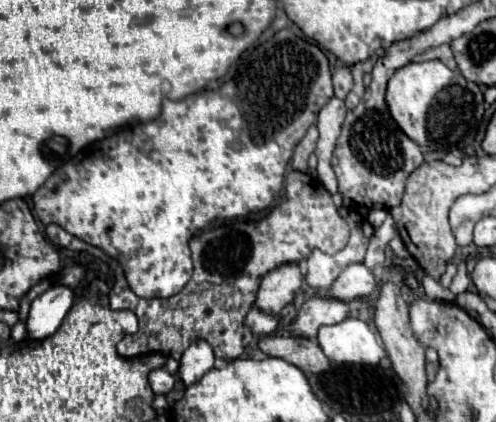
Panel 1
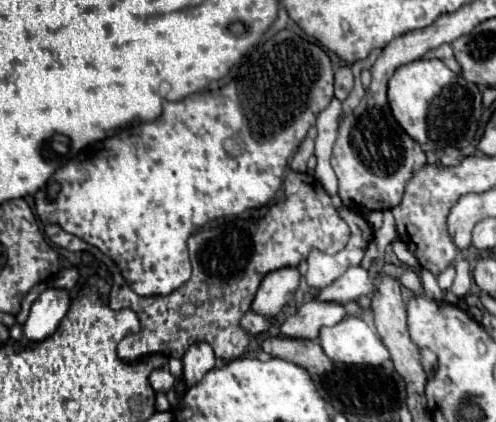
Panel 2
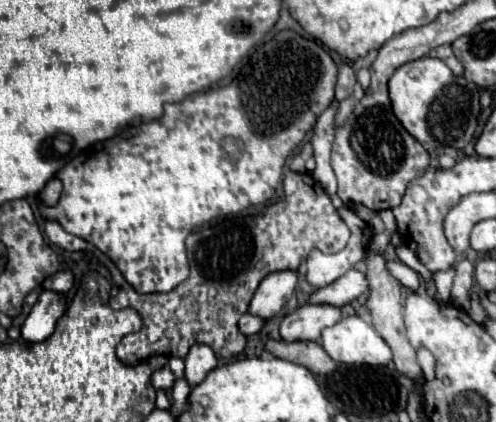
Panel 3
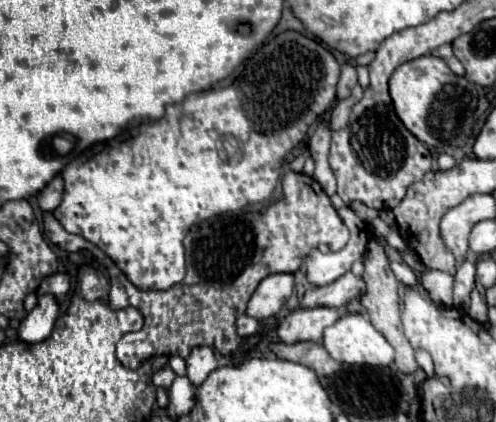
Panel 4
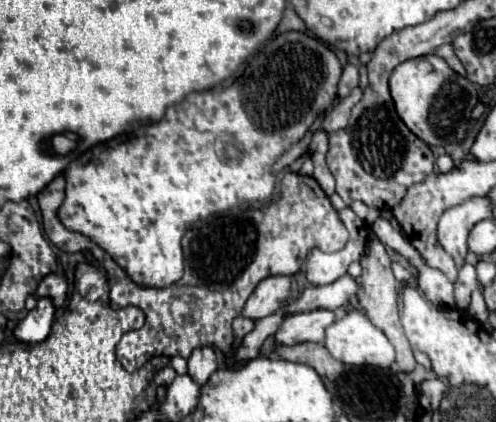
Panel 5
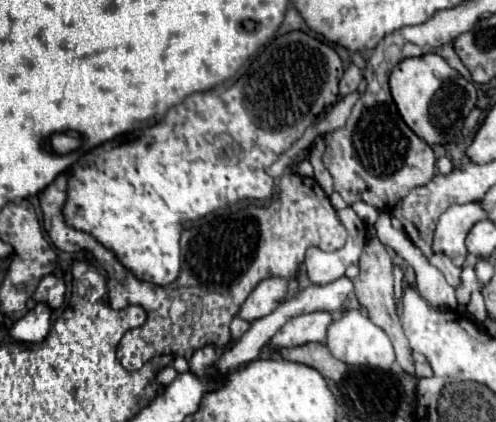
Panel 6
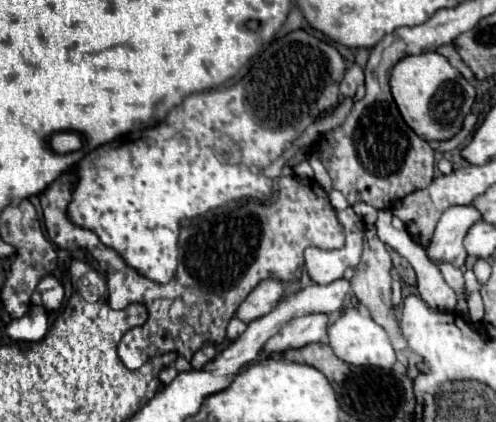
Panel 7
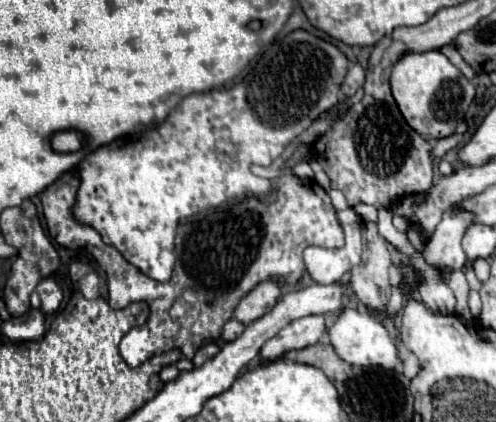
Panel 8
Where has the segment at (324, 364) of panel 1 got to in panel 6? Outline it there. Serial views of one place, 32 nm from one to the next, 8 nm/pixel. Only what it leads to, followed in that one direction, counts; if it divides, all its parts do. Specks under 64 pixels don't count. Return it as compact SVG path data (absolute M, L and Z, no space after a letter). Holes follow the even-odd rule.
M304 344L304 346L296 346L296 348L284 348L284 350L280 350L280 356L290 362L308 364L308 366L316 368L324 378L334 380L334 382L340 382L348 370L348 366L344 362L340 362L338 358L332 356L332 352L328 350L326 344Z

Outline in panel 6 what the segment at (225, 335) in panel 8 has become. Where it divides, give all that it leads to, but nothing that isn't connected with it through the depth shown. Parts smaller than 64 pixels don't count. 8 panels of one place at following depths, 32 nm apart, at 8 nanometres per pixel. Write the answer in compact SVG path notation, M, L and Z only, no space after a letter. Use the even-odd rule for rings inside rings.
M236 316L236 318L230 322L230 336L232 336L232 340L238 340L248 328L250 328L250 322L246 322L246 320L242 320L242 318Z

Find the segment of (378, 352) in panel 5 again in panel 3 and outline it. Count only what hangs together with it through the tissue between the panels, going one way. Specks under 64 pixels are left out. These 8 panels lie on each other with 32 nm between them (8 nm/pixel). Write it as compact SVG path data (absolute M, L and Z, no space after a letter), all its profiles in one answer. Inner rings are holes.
M344 316L322 332L324 350L344 364L384 366L392 360L392 350L384 338L360 316Z

